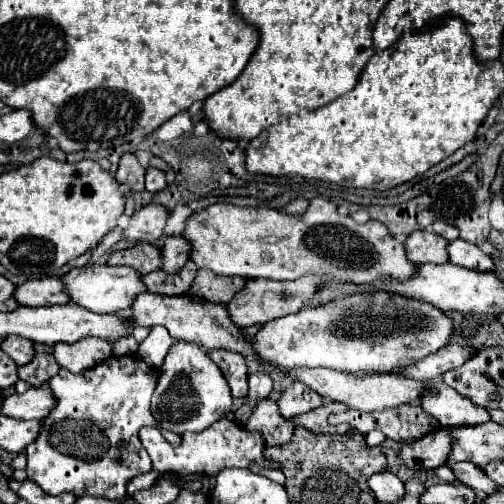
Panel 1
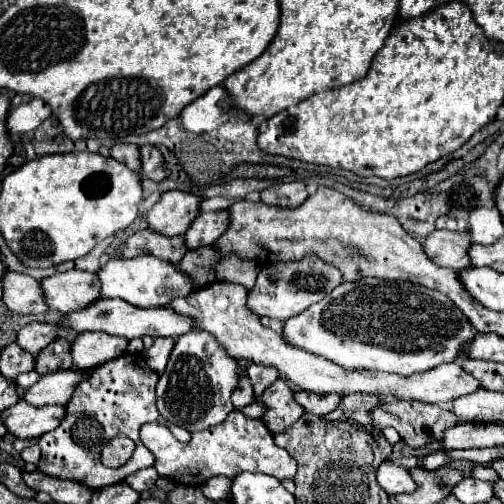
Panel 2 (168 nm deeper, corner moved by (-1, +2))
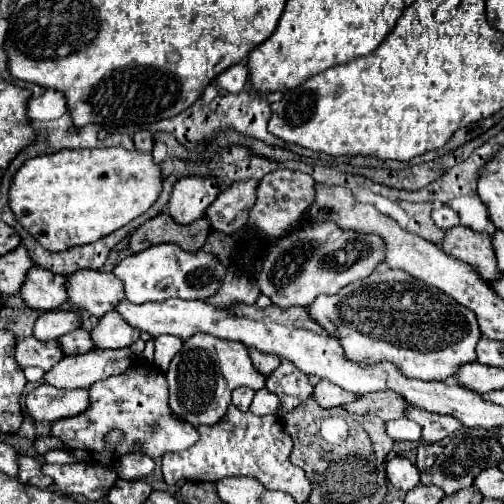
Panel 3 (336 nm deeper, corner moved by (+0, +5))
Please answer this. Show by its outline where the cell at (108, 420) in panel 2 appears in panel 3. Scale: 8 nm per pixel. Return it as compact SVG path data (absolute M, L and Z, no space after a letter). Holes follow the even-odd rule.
M134 364L118 376L110 376L90 386L90 408L78 416L62 418L52 424L52 436L62 438L66 450L72 452L80 462L94 466L116 466L118 458L132 452L136 444L142 444L142 452L150 458L162 456L164 452L186 450L198 440L198 432L192 424L180 422L170 416L168 408L168 384L166 376L156 366ZM118 428L122 440L108 444L106 434Z

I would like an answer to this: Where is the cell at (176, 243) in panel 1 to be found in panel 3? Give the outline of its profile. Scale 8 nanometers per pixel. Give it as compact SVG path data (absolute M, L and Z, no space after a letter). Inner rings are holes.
M258 180L234 182L220 192L214 204L206 210L206 218L214 230L234 234L248 222L248 212L256 202Z

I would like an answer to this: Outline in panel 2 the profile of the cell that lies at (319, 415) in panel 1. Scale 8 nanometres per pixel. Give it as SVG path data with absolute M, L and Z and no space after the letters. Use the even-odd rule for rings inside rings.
M345 395L341 399L341 403L337 405L335 411L331 411L329 415L325 415L327 421L337 421L337 419L347 419L359 425L369 425L371 417L369 411L373 407L377 407L379 401L371 399L369 395Z

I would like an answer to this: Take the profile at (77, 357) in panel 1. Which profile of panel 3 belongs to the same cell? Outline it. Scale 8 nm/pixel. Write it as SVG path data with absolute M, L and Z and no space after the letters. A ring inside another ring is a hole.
M108 312L92 330L96 348L126 348L140 338L140 330L130 326L118 312Z

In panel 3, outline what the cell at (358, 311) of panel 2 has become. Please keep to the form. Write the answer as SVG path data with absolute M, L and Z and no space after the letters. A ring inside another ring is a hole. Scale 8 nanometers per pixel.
M376 270L366 280L358 280L342 292L334 296L318 296L314 304L308 308L308 312L326 328L332 336L338 336L338 340L344 346L346 356L356 362L378 362L378 360L390 360L398 364L398 368L418 380L446 380L456 376L458 368L462 364L476 360L476 344L480 340L480 328L476 322L476 314L450 296L442 294L438 288L422 284L422 280L412 278L410 274L402 270Z

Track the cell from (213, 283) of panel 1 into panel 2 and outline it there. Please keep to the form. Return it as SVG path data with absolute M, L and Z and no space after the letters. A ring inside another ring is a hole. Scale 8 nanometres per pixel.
M233 255L227 257L227 259L221 259L221 261L215 263L211 269L213 269L217 281L239 283L239 285L243 285L247 291L253 289L255 279L257 279L257 273L259 273L259 265L257 265L257 263L237 261Z

